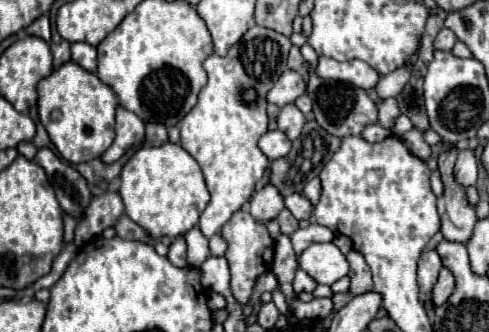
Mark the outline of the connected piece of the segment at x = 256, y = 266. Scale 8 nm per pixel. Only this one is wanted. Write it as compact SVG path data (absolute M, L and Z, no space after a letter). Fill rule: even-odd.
M237 211L221 229L223 239L227 241L227 251L225 259L229 261L231 269L231 293L237 299L237 303L247 305L251 301L251 293L255 287L255 281L259 275L271 271L273 263L273 251L275 251L275 241L271 239L267 227L251 217L249 211Z

